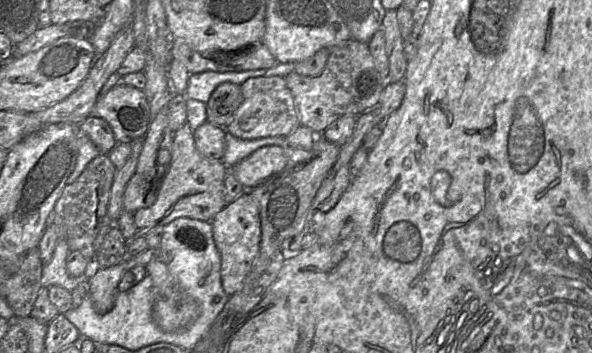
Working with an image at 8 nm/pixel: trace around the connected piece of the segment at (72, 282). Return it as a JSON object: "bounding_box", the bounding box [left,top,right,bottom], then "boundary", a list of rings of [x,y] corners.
{"bounding_box":[41,236,89,292],"boundary":[[[60,236],[55,245],[52,259],[43,265],[41,283],[44,287],[60,286],[72,292],[83,281],[89,280],[89,274],[78,277],[71,276],[66,269],[66,259],[70,249],[65,239]]]}

